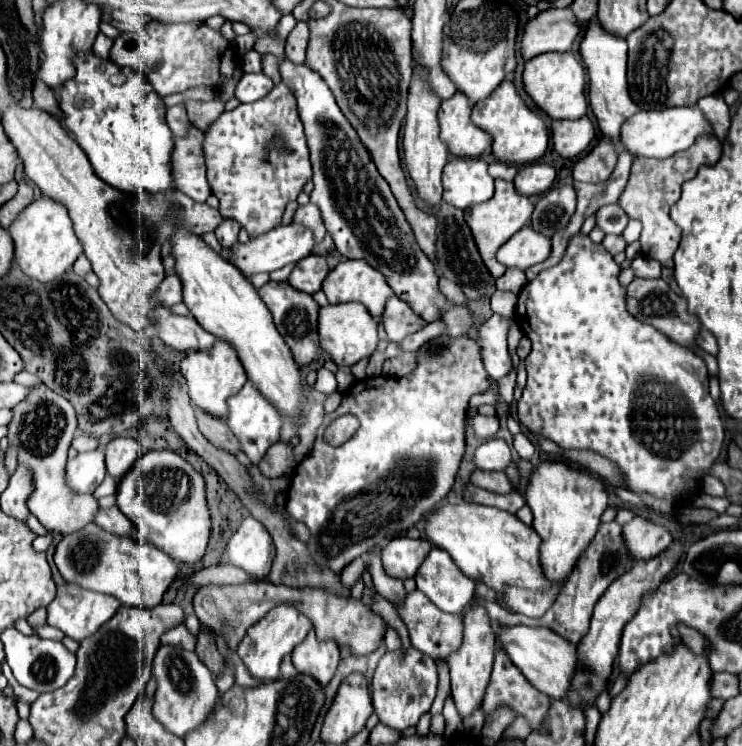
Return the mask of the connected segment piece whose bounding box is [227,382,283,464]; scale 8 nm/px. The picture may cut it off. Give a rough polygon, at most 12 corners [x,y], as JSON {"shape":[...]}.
{"shape":[[247,382],[229,398],[227,426],[257,464],[283,418]]}

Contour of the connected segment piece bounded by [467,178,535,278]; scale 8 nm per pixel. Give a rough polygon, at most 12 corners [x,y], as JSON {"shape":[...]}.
{"shape":[[495,180],[491,200],[467,208],[479,254],[497,278],[507,266],[497,250],[535,206],[515,184]]}

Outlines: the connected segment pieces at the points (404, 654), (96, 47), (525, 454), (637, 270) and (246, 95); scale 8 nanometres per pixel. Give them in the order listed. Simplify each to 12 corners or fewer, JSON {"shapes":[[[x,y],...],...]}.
{"shapes":[[[387,652],[371,682],[379,722],[405,730],[429,712],[437,664]],[[99,34],[93,52],[97,58],[109,58],[113,40]],[[525,434],[515,436],[513,446],[523,460],[531,460],[535,446]],[[637,256],[629,268],[635,278],[659,278],[661,264]],[[263,72],[243,74],[235,86],[239,102],[255,102],[273,88]]]}

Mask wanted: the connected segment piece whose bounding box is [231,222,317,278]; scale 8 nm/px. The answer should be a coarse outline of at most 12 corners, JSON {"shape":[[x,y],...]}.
{"shape":[[293,222],[233,248],[249,278],[313,252],[313,230]]}

